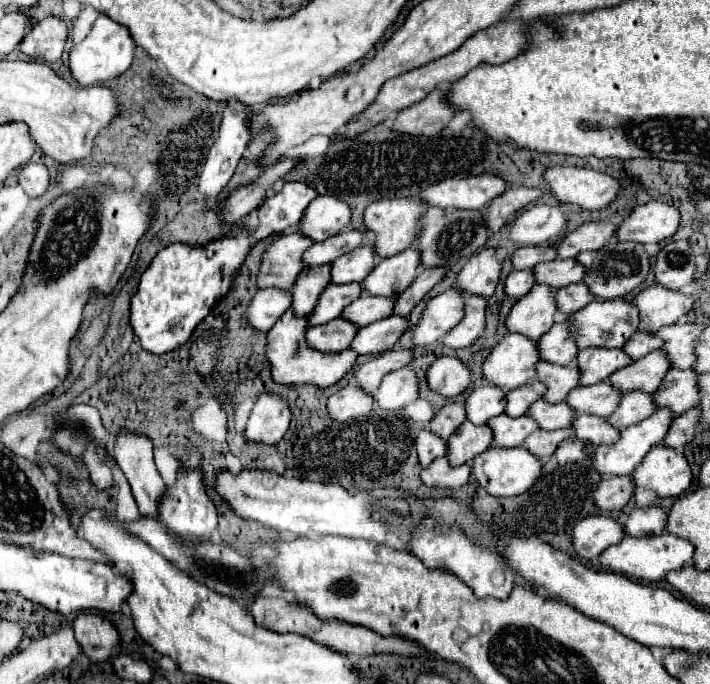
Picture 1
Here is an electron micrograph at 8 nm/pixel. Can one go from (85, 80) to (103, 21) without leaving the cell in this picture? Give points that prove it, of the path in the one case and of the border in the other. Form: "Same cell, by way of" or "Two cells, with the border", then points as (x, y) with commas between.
Same cell, by way of (89, 69), (100, 59), (100, 46)

